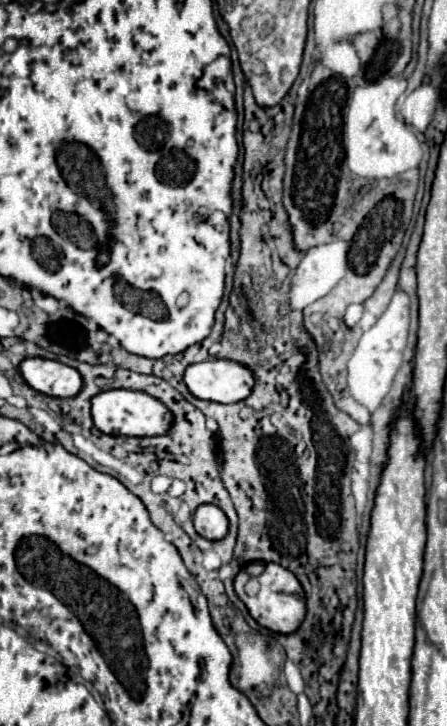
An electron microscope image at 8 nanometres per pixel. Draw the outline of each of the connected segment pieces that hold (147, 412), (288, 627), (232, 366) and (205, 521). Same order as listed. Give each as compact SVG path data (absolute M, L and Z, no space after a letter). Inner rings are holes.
M113 388L113 390L99 392L97 396L91 398L91 416L95 428L109 436L137 436L137 438L159 436L159 434L167 434L173 424L171 412L157 398L137 390Z
M265 562L263 568L265 570L259 576L251 576L245 570L241 570L237 574L237 578L235 578L235 592L241 598L241 602L247 606L249 614L263 628L269 628L271 632L277 632L277 634L291 634L291 632L295 632L301 626L301 622L305 618L305 592L301 588L299 580L295 578L295 574L289 572L289 570L285 570L283 566L273 564L273 562ZM251 578L255 578L259 582L259 586L261 586L261 590L259 590L257 596L247 596L245 594L245 584Z
M205 360L191 364L183 376L189 392L201 400L239 402L251 394L253 374L233 360Z
M201 504L193 514L193 524L199 536L207 540L221 540L227 534L227 516L215 504Z

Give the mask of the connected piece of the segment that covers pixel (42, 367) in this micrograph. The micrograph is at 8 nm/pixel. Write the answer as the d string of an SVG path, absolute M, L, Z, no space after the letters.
M25 358L19 364L19 374L33 390L53 398L71 398L83 386L75 368L47 358Z

